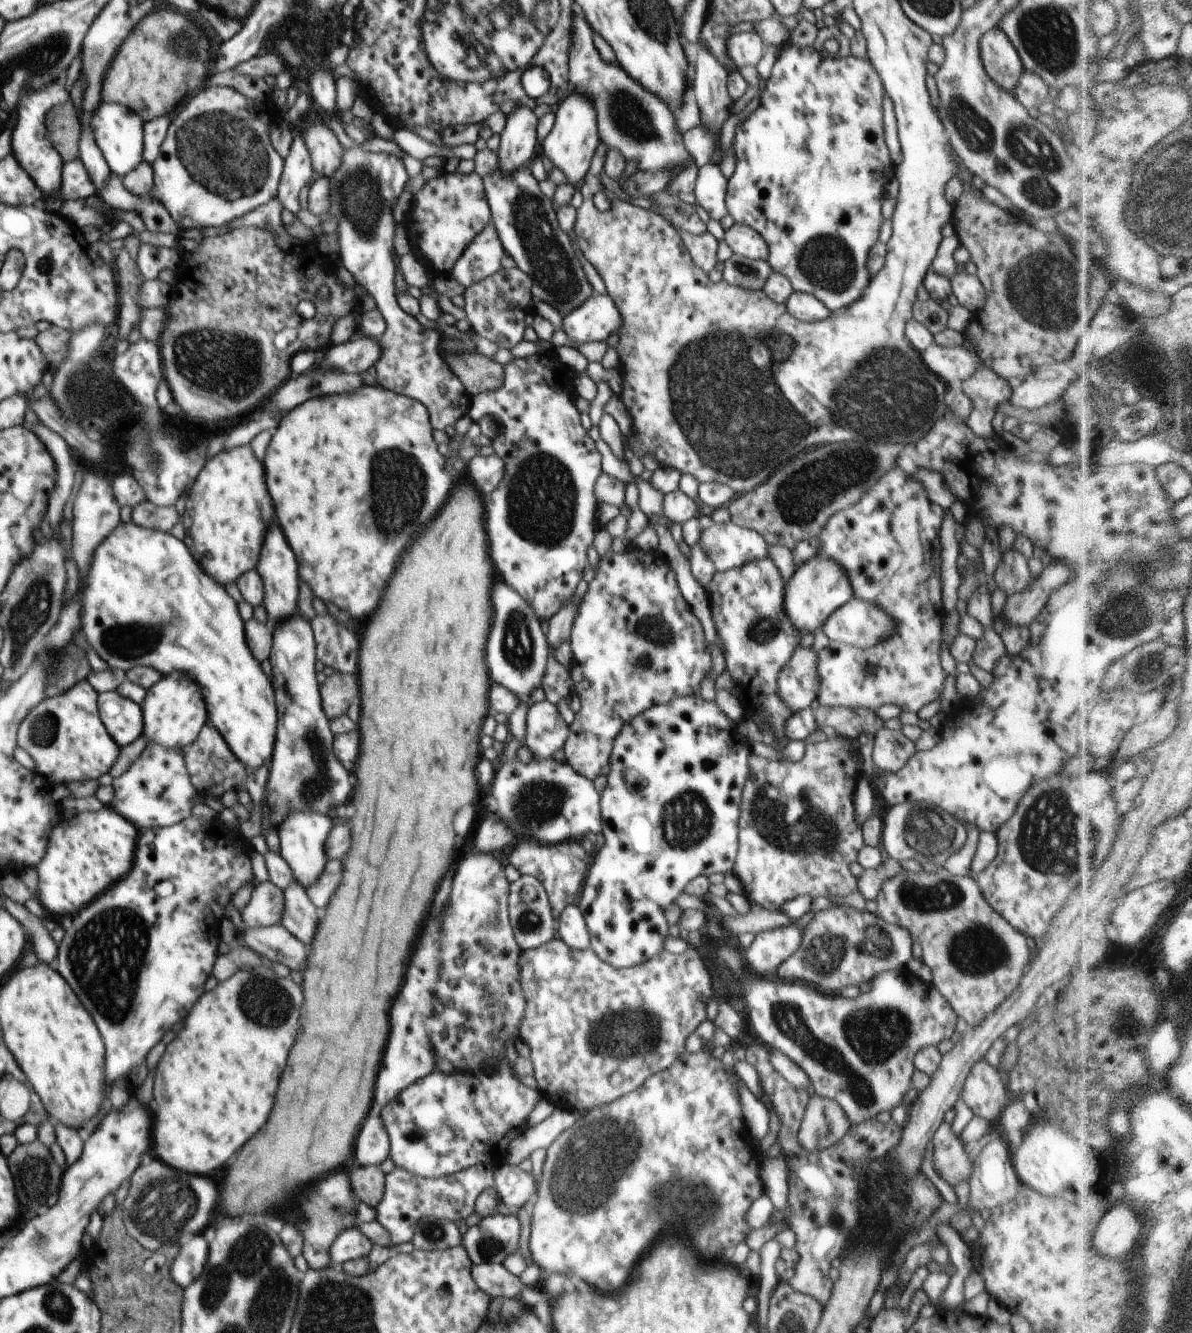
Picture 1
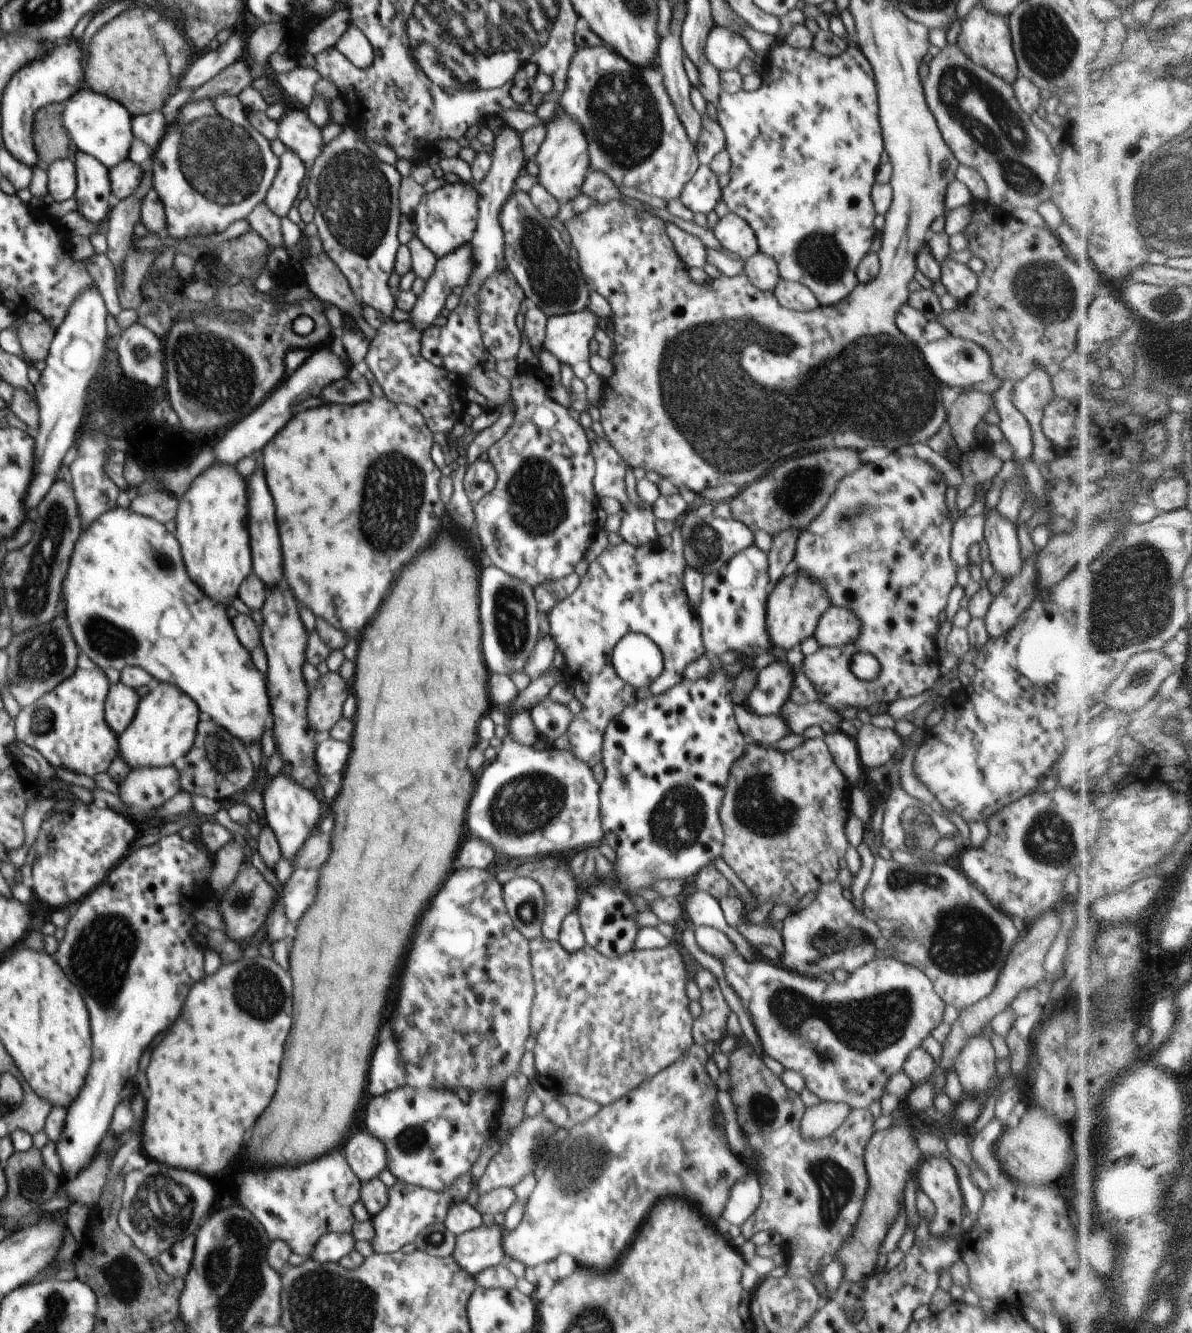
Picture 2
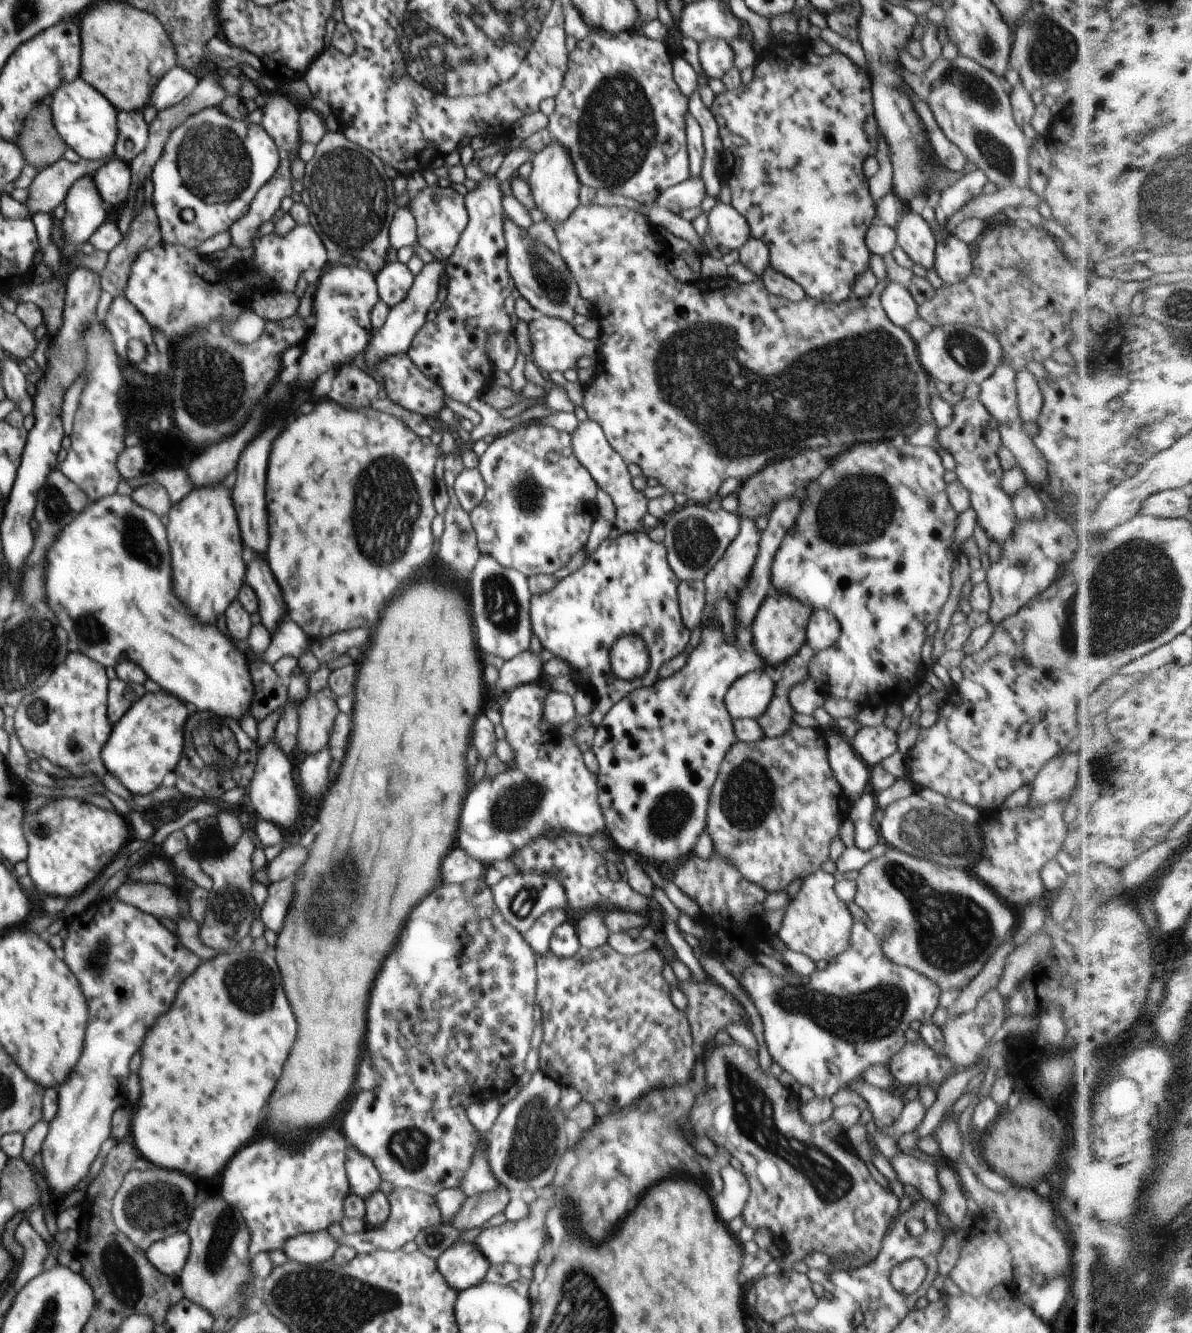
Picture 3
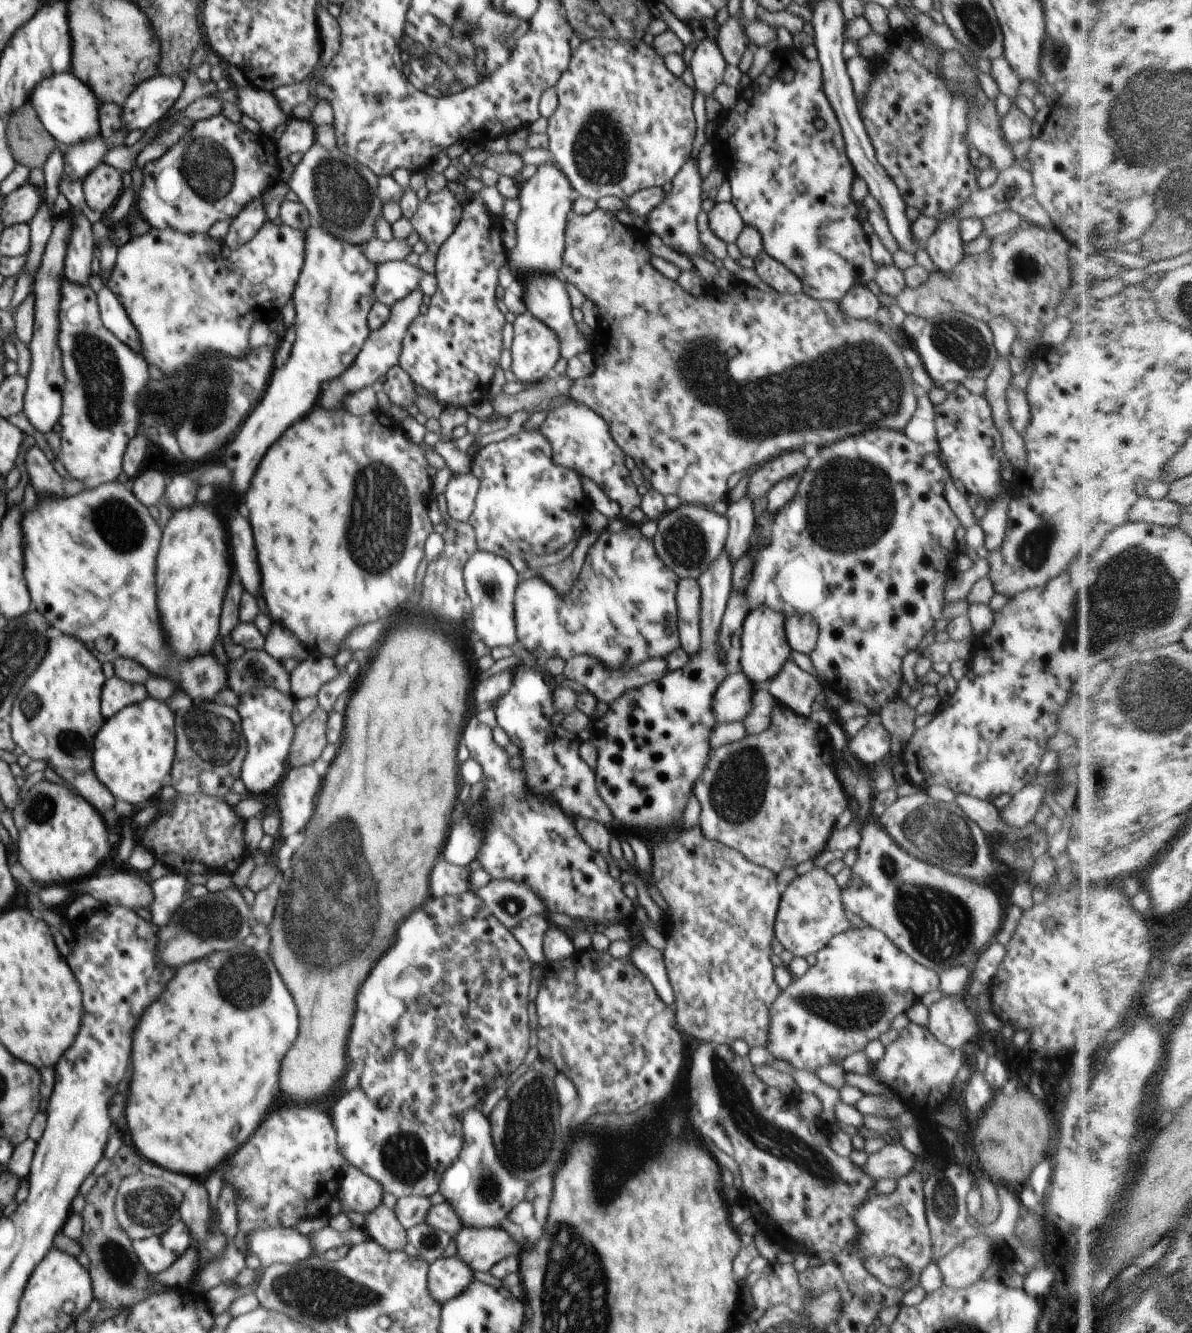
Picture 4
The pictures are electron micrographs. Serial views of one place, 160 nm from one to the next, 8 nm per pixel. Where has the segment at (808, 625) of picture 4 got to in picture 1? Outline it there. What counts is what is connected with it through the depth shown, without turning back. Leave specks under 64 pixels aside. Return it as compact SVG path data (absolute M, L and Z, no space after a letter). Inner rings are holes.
M854 597L840 608L837 608L824 621L820 630L828 636L834 645L854 646L864 650L885 641L887 637L891 637L895 630L895 622L876 603Z

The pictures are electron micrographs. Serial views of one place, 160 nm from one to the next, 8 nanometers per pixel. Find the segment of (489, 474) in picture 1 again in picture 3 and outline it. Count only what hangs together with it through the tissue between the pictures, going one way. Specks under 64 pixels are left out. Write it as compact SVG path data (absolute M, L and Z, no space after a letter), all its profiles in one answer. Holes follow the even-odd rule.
M478 467L465 468L456 477L454 488L462 508L468 512L473 511L485 499L486 483Z

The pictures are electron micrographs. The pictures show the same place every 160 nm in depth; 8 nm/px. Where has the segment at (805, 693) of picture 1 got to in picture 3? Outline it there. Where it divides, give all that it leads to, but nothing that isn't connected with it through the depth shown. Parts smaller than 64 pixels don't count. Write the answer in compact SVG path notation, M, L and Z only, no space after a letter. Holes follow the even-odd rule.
M750 671L725 694L725 705L733 719L762 716L777 693L776 676L770 671Z

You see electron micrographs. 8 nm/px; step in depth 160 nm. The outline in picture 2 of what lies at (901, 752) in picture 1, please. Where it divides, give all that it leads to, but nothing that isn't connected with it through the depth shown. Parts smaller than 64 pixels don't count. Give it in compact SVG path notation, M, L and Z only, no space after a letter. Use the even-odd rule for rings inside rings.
M870 723L859 724L856 737L858 752L865 771L890 765L902 747L902 739L894 729L883 729Z

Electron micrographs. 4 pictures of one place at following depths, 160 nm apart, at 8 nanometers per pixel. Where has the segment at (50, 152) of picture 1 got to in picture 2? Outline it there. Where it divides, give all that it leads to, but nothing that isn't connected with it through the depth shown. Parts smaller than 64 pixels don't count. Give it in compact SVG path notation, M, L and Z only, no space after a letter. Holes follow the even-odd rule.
M68 38L47 46L47 54L38 61L31 61L13 74L4 89L1 102L3 146L26 166L40 166L33 141L33 124L36 111L52 103L63 103L82 89L85 84L82 70L82 39Z

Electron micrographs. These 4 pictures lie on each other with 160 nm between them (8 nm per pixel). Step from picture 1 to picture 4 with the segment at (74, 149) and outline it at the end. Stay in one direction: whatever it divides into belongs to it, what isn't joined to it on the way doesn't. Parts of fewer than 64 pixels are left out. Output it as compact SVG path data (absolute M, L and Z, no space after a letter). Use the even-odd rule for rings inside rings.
M27 102L6 120L7 142L14 160L29 168L43 166L56 140L43 126L33 104Z

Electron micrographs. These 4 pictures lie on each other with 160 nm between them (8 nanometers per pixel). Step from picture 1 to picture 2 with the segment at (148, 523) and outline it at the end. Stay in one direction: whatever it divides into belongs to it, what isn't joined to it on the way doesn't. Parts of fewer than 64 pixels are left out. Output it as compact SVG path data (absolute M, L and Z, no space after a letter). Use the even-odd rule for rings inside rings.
M166 491L140 492L133 495L129 509L166 524L175 519L178 505L179 499Z

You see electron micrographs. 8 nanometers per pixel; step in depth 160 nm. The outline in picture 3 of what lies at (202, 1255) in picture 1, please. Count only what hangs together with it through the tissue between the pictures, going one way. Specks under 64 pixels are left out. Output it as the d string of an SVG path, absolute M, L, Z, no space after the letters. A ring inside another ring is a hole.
M187 1232L176 1234L155 1242L145 1252L148 1260L165 1275L178 1275L186 1264L191 1240Z

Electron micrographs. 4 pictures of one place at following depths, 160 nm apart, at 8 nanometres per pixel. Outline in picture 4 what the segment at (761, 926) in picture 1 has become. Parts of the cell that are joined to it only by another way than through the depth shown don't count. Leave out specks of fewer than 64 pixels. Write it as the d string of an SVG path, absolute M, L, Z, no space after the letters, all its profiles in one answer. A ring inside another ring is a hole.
M814 867L794 878L784 890L775 918L775 937L795 957L817 954L833 936L850 927L849 914L842 906L841 888L826 869Z

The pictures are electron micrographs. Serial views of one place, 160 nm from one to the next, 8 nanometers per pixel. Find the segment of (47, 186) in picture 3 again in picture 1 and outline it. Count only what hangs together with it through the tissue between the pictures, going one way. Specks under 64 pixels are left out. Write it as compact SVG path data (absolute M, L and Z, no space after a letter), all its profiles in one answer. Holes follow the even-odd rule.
M76 158L65 161L61 174L61 198L64 201L80 199L84 201L90 196L97 195L97 188L94 186L84 163Z

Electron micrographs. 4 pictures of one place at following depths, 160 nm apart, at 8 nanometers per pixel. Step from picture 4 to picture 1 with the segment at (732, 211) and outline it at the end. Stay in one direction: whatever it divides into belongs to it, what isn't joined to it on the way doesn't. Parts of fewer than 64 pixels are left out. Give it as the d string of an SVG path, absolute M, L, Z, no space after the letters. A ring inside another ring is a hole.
M734 223L734 226L725 232L723 240L736 254L756 260L768 258L769 248L766 241L748 225Z

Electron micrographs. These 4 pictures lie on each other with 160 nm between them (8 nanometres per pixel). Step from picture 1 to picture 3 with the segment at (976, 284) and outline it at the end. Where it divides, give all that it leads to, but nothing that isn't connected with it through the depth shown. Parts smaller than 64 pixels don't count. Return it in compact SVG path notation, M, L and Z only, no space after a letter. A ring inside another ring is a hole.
M950 234L947 239L936 243L933 268L944 284L958 284L970 276L973 259L974 255L968 245Z

